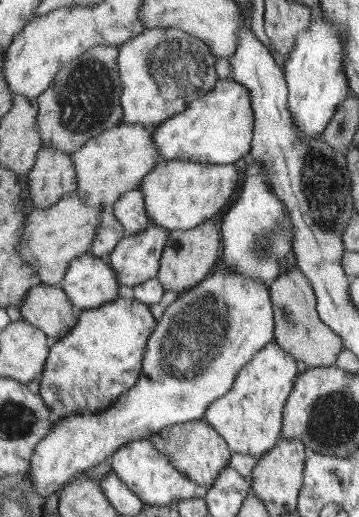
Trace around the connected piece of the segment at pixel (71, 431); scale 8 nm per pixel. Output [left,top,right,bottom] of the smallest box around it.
[29,266,276,501]

